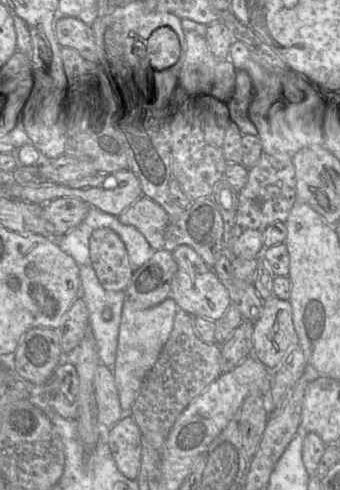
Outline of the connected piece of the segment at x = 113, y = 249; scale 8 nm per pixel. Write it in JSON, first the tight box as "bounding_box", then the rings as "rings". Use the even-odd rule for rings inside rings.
{"bounding_box":[89,228,134,290],"rings":[[[109,228],[96,229],[89,239],[89,253],[91,266],[104,289],[125,290],[134,270],[121,238]]]}

